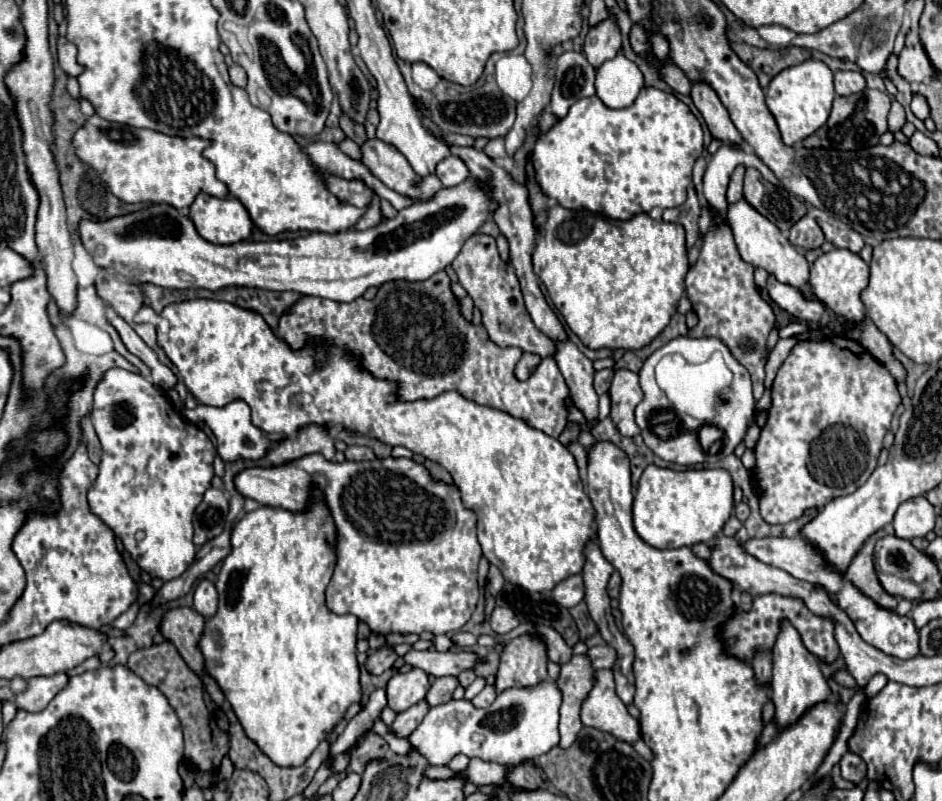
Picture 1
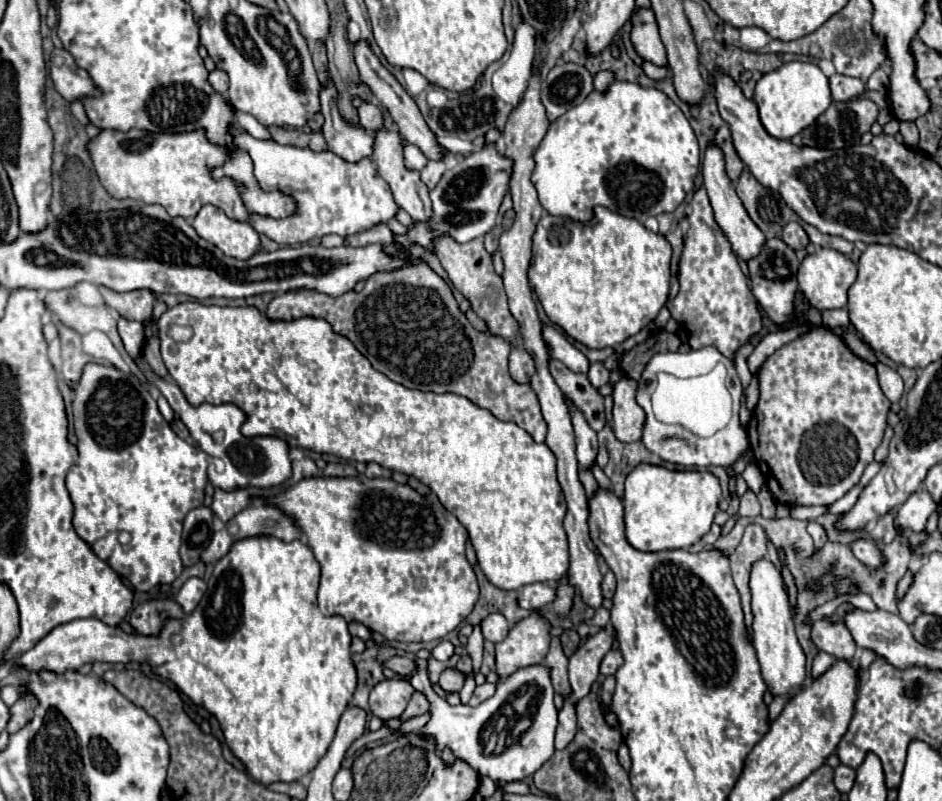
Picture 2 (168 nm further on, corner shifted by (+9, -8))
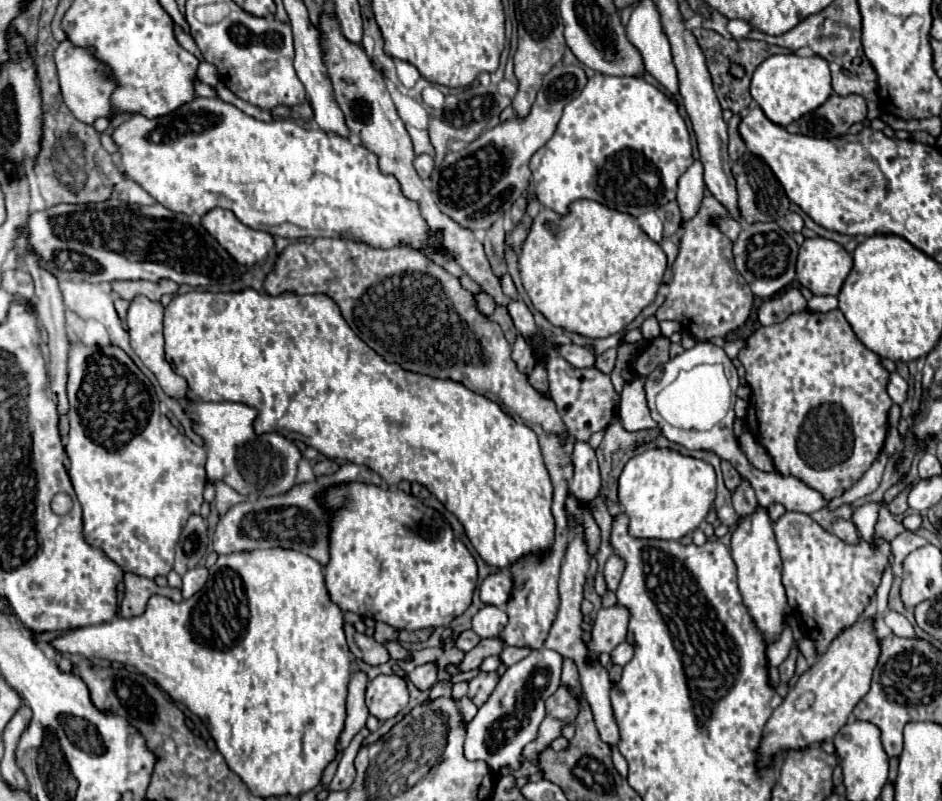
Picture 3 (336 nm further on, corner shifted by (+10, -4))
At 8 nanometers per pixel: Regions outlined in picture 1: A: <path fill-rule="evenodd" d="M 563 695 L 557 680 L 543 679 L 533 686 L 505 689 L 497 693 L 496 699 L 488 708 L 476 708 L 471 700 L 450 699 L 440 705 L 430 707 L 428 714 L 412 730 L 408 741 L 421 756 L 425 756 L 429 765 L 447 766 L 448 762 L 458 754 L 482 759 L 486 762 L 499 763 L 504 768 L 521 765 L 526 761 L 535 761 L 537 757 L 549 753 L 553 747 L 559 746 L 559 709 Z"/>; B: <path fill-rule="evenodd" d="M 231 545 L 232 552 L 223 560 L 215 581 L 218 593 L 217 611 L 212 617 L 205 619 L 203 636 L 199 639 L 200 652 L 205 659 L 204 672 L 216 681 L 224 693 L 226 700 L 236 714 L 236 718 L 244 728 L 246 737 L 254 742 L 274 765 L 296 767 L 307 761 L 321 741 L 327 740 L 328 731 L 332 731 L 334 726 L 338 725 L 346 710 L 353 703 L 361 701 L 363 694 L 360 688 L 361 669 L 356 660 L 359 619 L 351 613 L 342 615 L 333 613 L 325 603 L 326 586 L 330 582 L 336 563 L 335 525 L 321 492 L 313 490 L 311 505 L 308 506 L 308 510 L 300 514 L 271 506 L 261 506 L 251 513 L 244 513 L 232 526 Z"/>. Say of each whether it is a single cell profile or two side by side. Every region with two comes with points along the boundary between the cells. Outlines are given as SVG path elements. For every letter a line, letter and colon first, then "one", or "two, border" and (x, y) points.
A: one
B: one

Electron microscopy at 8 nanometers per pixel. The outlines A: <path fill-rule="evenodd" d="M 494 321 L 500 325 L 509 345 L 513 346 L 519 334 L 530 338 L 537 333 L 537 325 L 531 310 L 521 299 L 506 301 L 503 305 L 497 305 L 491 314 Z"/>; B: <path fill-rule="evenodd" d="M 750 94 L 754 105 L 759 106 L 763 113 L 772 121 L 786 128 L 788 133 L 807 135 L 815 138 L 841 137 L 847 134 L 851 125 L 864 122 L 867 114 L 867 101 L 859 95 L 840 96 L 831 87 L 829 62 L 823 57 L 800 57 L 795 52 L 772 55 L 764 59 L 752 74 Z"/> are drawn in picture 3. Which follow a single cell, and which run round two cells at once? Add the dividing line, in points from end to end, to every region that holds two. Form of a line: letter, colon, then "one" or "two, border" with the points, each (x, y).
A: two, border (506, 303), (509, 317), (519, 333)
B: two, border (833, 92), (822, 104), (790, 122), (786, 127)

